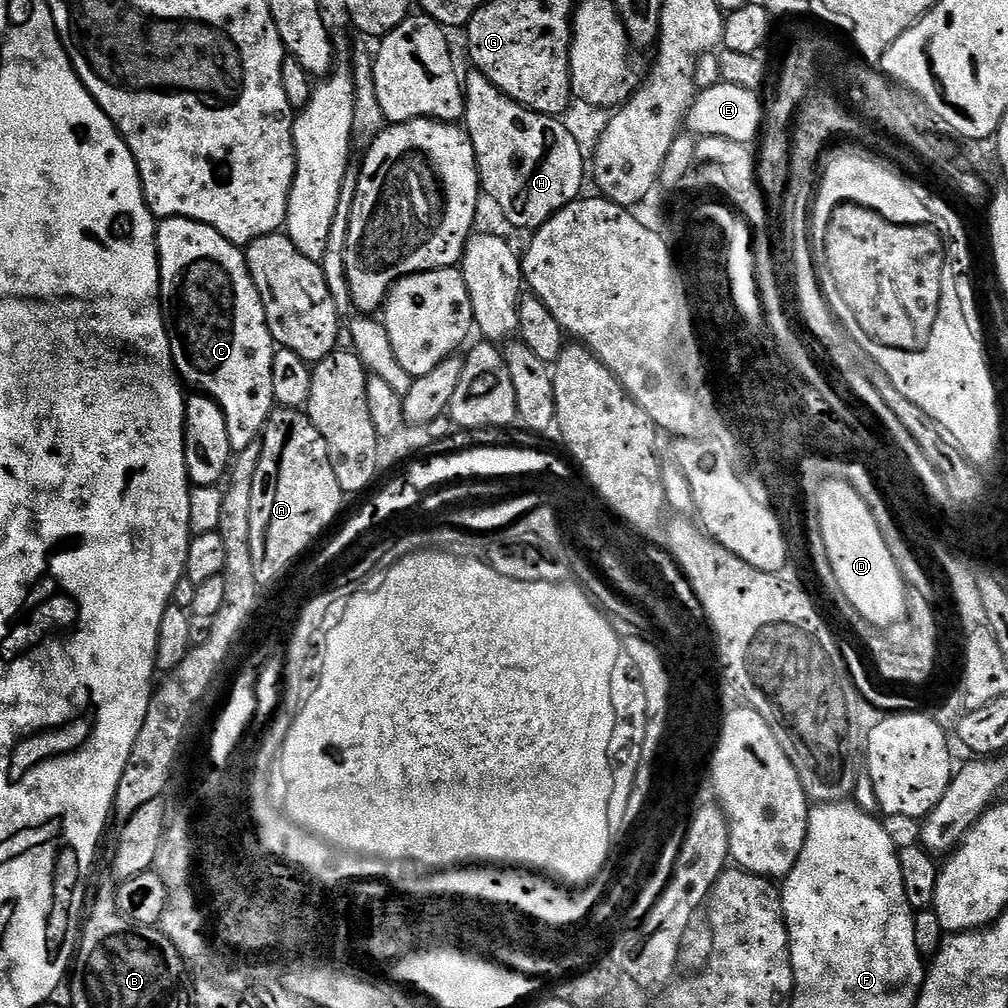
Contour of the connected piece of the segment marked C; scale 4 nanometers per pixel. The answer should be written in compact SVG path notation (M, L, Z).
M181 216L159 221L156 249L160 255L160 298L166 313L168 338L172 342L172 362L185 385L193 384L197 393L210 397L220 407L226 418L230 446L233 453L238 454L263 437L277 407L274 358L278 345L272 337L260 291L248 269L247 255L241 245L222 238L214 226Z

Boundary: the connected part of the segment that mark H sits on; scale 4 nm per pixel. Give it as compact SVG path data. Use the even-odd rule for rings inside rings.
M475 70L469 73L462 80L462 124L476 151L482 192L498 201L513 229L538 229L558 210L581 199L585 191L586 160L563 119L529 112L498 90L486 74Z

